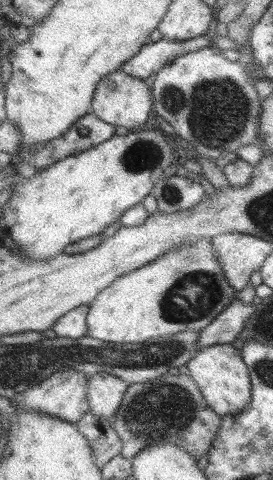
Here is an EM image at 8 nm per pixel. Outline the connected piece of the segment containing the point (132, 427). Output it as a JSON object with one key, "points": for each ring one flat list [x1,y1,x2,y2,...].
{"points":[[161,374,151,381,129,384,117,406,115,416,108,420,121,441,119,455,132,459,141,449,151,445,177,445,193,459,207,453,221,418,204,402,195,382,184,374]]}

